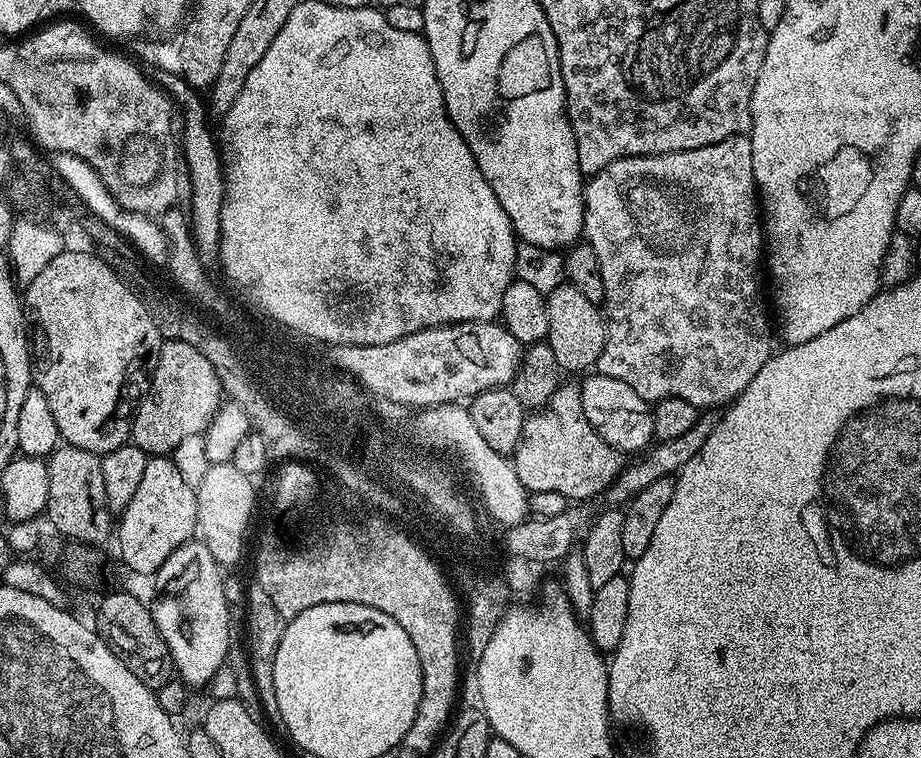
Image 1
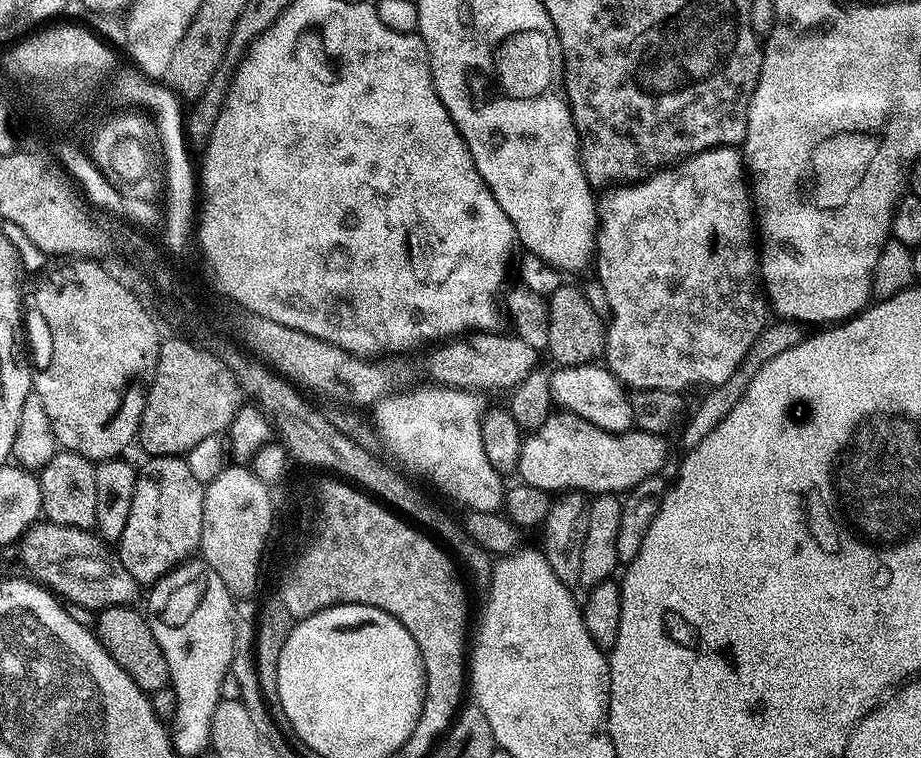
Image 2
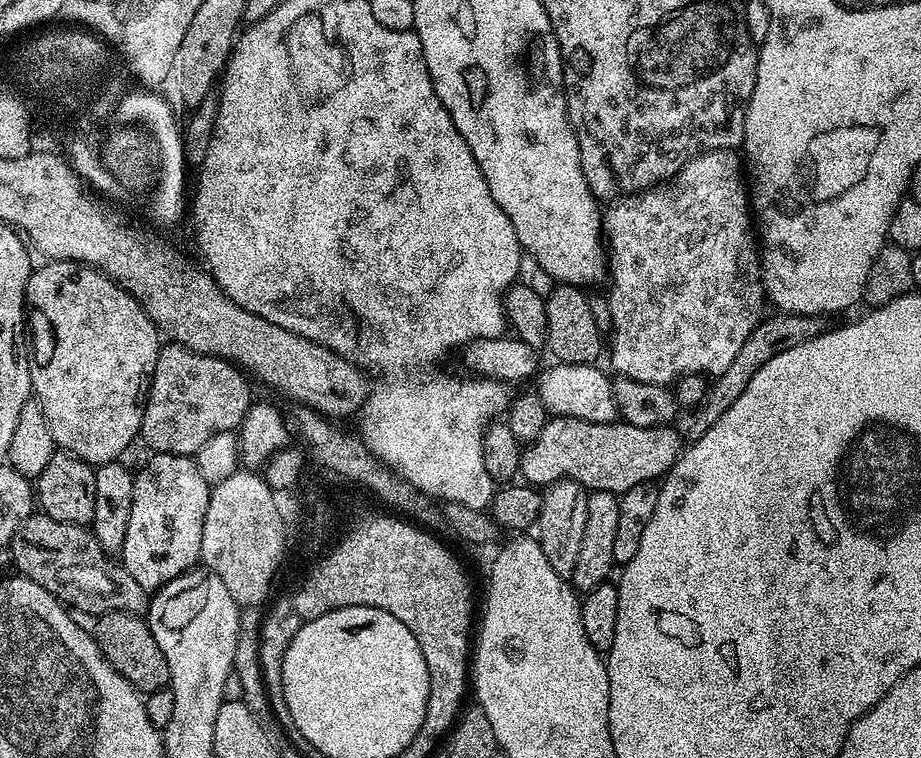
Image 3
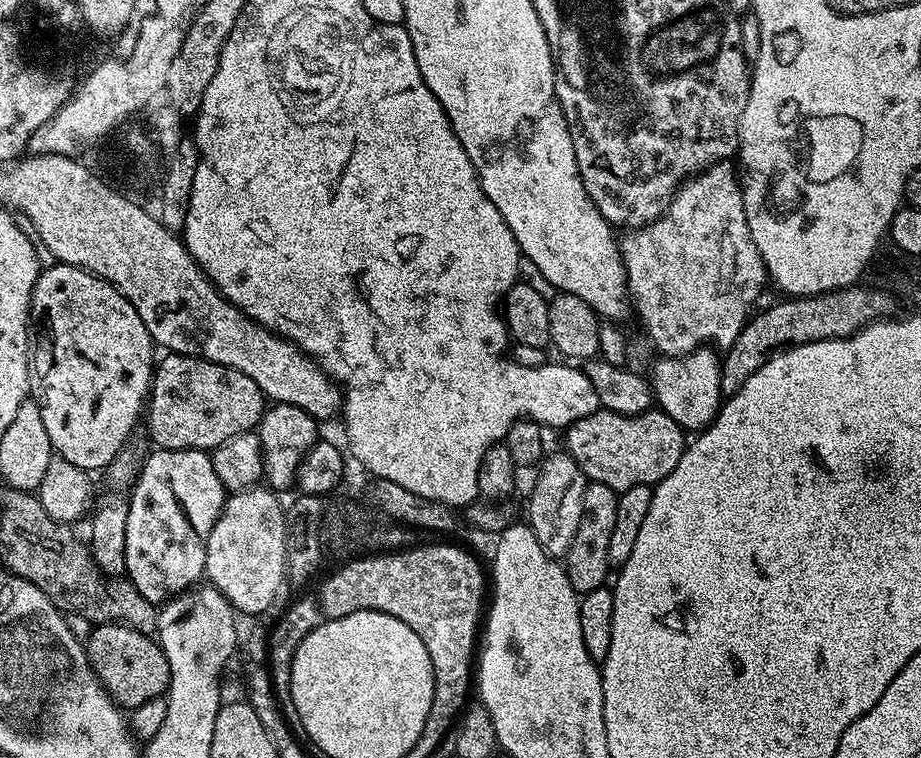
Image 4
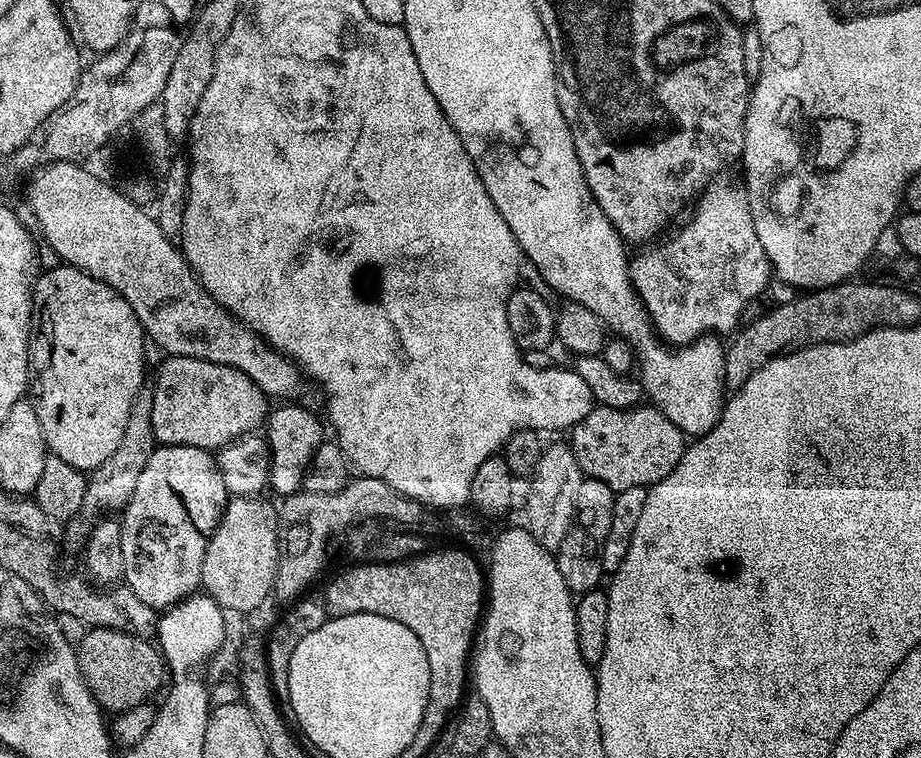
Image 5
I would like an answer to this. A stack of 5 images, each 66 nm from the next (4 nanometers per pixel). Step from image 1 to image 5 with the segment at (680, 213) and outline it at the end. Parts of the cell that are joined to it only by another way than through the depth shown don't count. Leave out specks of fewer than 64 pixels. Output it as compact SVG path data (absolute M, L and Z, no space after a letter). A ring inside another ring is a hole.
M724 174L708 184L708 187L700 193L698 199L695 201L694 209L696 208L696 213L693 214L692 221L690 221L673 240L668 240L665 244L657 243L655 246L652 246L657 246L657 248L649 247L647 250L644 250L649 250L649 252L644 252L637 260L635 257L635 259L631 261L630 271L632 274L632 285L635 286L636 292L640 296L640 301L646 306L648 316L652 319L653 328L656 329L657 333L659 333L669 345L679 346L682 344L690 344L693 340L697 340L698 337L705 334L721 334L720 332L728 331L728 333L731 333L733 329L741 323L740 315L747 310L748 303L750 303L751 300L758 299L759 296L763 294L764 287L768 284L768 279L773 279L772 263L766 258L766 250L762 246L762 242L758 242L758 234L754 230L754 222L752 221L750 206L748 205L747 187L745 187L739 179L736 179L737 181L731 180L730 177L731 175Z

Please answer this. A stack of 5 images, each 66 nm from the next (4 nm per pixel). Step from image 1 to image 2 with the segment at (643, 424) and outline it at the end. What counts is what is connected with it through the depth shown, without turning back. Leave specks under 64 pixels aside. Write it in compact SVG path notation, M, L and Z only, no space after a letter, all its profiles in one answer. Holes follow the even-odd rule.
M594 363L577 368L557 367L555 371L551 373L552 399L561 409L586 418L586 422L598 426L603 432L621 434L633 431L634 409L629 393L607 367Z

